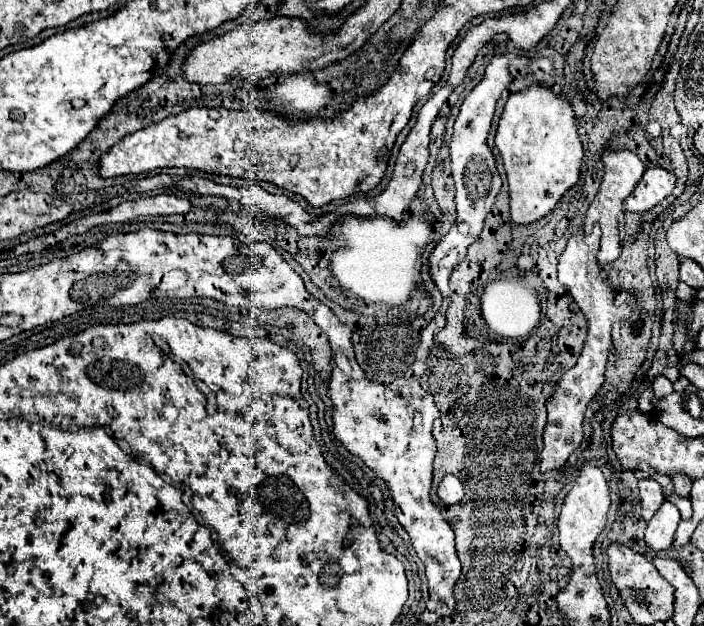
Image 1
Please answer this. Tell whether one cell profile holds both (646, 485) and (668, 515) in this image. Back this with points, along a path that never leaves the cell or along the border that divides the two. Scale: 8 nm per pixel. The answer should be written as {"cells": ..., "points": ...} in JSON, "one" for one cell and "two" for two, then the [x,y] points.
{"cells":"two","points":[[647,521],[649,521],[656,514],[656,511],[661,507],[661,504],[666,499]]}

